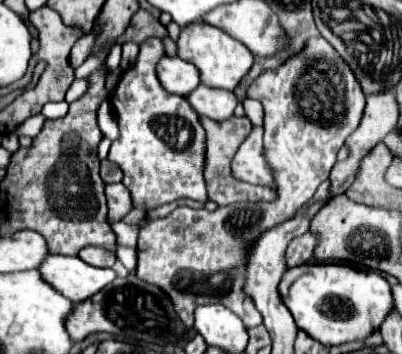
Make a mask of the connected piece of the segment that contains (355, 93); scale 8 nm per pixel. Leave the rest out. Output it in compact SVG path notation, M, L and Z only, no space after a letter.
M322 37L310 39L306 43L306 49L300 55L290 57L282 67L262 73L250 85L248 97L258 99L264 107L264 153L270 167L276 171L278 199L262 205L234 203L228 207L218 207L212 213L206 209L176 207L168 217L150 221L139 232L137 277L144 279L146 283L156 283L158 287L164 287L176 307L176 313L180 315L180 319L184 319L184 323L188 323L188 327L192 327L194 309L204 303L220 303L228 307L244 321L246 329L262 323L262 315L256 311L254 303L240 291L244 283L244 255L240 255L240 251L244 251L244 243L248 243L248 239L256 239L260 231L276 227L276 223L284 223L284 219L294 217L296 209L302 207L314 195L318 185L328 179L332 169L332 155L338 153L340 143L346 141L348 133L358 127L358 109L364 109L366 105L366 97L356 83L350 67Z

